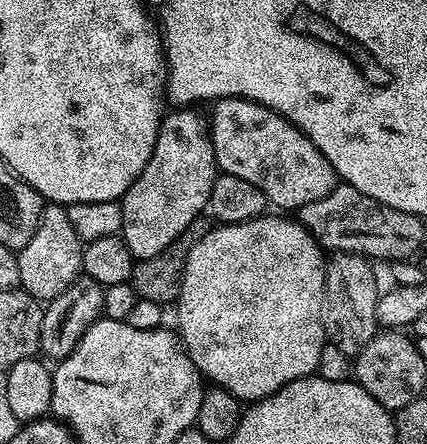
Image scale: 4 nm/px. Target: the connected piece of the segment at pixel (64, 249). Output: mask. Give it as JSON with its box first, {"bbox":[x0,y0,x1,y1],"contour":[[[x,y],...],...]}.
{"bbox":[18,203,84,303],"contour":[[[54,203],[44,204],[37,231],[33,231],[33,239],[18,250],[22,289],[40,303],[52,301],[64,293],[82,274],[83,246],[84,242],[77,239],[77,231],[73,231],[69,224],[66,208]]]}

